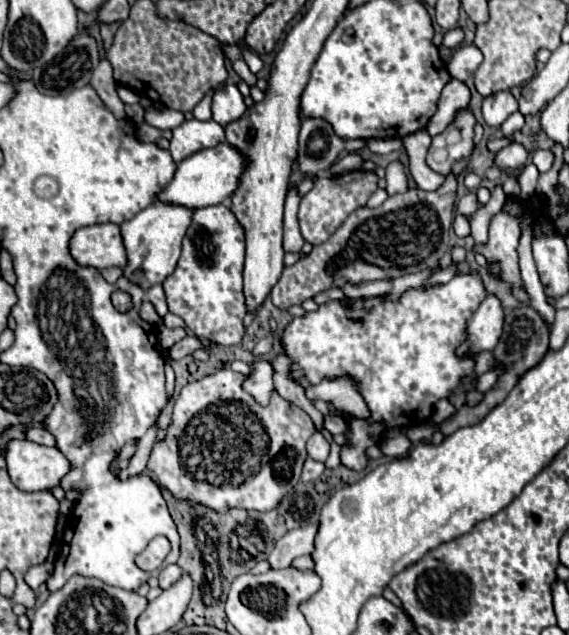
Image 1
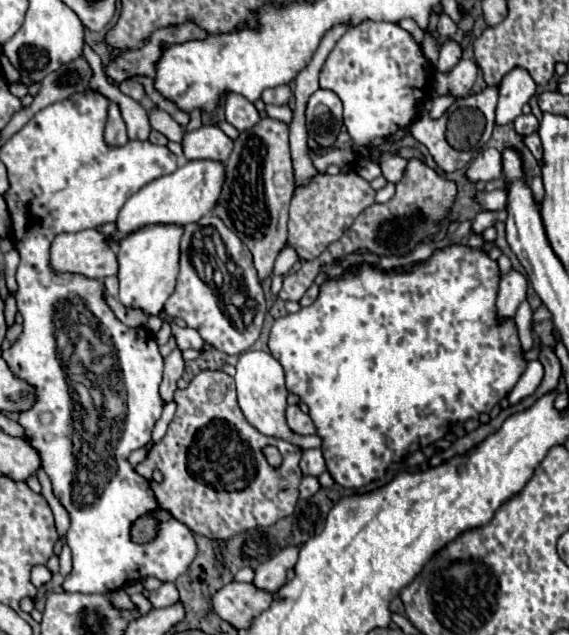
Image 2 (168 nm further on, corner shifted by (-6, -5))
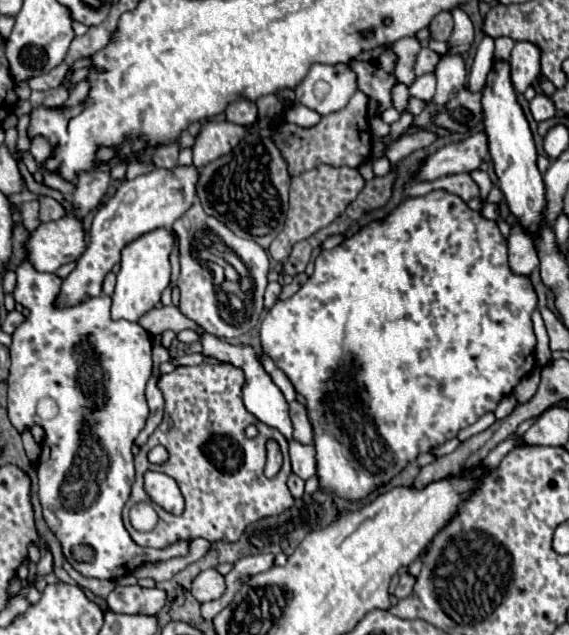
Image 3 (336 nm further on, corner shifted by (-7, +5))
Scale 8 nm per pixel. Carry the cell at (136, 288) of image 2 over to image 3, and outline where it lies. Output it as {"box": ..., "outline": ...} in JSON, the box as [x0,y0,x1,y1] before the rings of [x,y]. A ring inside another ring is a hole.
{"box":[111,228,175,322],"outline":[[[169,228],[151,230],[123,248],[121,270],[117,274],[117,286],[113,292],[113,306],[111,306],[113,320],[125,318],[129,322],[137,322],[141,314],[151,310],[161,300],[161,292],[169,286],[171,280],[169,254],[173,252],[173,248],[175,248],[175,238]]]}

